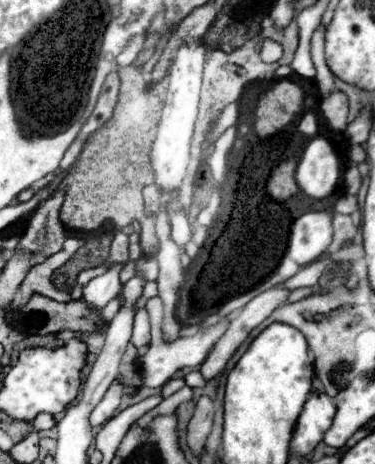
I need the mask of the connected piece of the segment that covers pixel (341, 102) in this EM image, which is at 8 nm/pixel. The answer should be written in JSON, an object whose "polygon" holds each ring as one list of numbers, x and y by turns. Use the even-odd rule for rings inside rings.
{"polygon":[[333,91,319,103,319,115,323,115,327,125,335,131,343,131,347,127,347,113,349,113,349,103,343,91]]}

